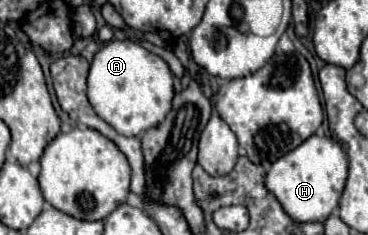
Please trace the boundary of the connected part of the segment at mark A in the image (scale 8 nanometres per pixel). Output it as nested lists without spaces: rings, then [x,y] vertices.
[[[109,40],[93,56],[87,74],[87,98],[95,112],[123,136],[157,128],[171,110],[175,90],[167,62],[131,40]]]

